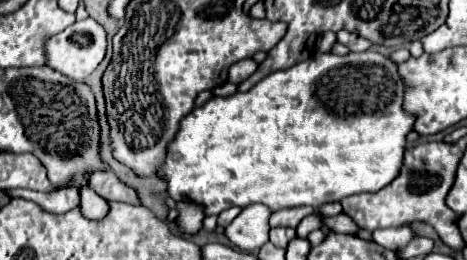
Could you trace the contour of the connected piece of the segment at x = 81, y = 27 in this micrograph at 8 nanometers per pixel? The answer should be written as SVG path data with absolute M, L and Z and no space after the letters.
M86 18L82 22L74 22L72 26L68 26L56 36L50 36L44 42L44 48L46 48L46 66L58 70L60 74L76 82L82 82L86 76L94 72L94 68L102 62L106 54L106 32L96 20Z

